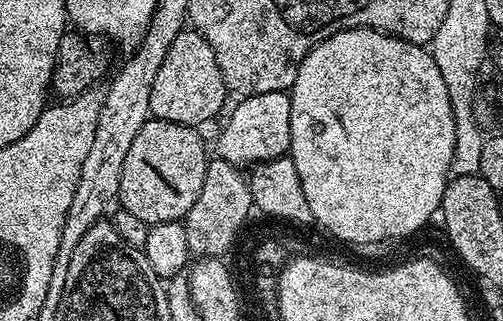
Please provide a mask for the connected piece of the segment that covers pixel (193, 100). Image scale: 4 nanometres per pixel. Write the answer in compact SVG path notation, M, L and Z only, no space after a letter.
M185 28L176 36L174 43L170 43L166 59L162 59L162 67L158 67L154 87L150 87L151 116L157 121L200 127L203 121L219 115L227 97L230 97L230 90L222 79L214 51L210 51L210 43L206 43L195 29Z

